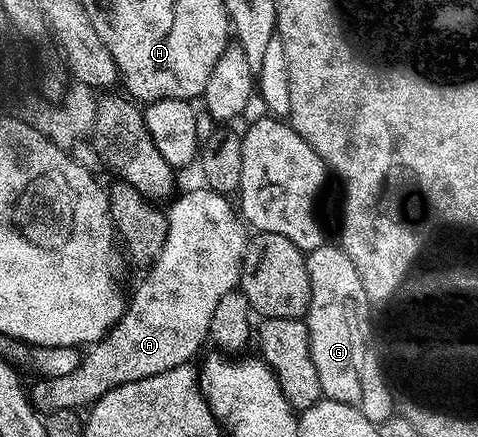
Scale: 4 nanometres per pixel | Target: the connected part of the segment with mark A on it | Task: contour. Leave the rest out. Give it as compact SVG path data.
M207 186L200 187L183 193L181 197L178 195L168 205L169 225L163 250L159 250L155 262L142 275L146 276L138 282L133 296L131 292L125 312L105 339L98 340L82 355L81 365L71 374L38 379L38 384L31 388L31 401L38 413L48 414L64 408L81 410L92 406L100 396L127 382L139 382L139 378L151 378L151 374L163 374L163 370L190 363L194 359L192 356L200 350L201 343L209 340L211 314L215 314L219 298L234 291L241 283L241 263L245 257L247 235L234 201L232 204L228 195L213 192Z

